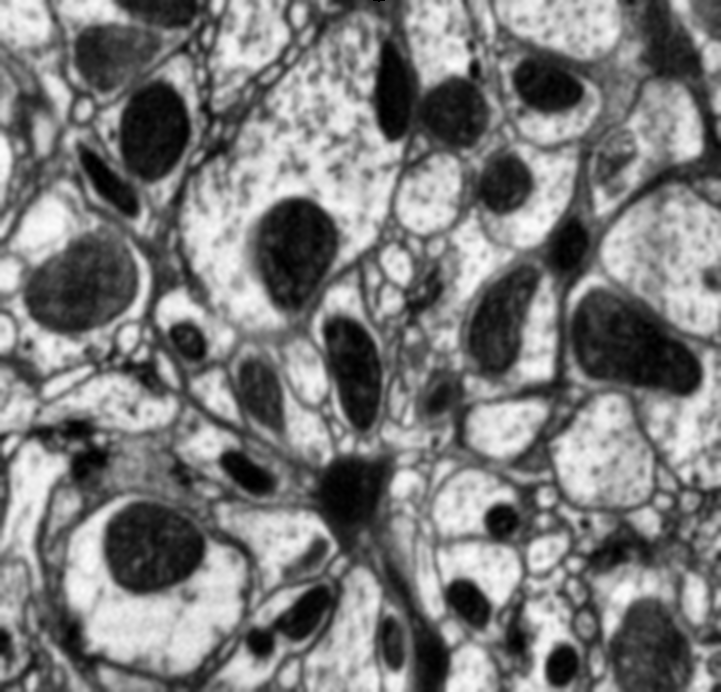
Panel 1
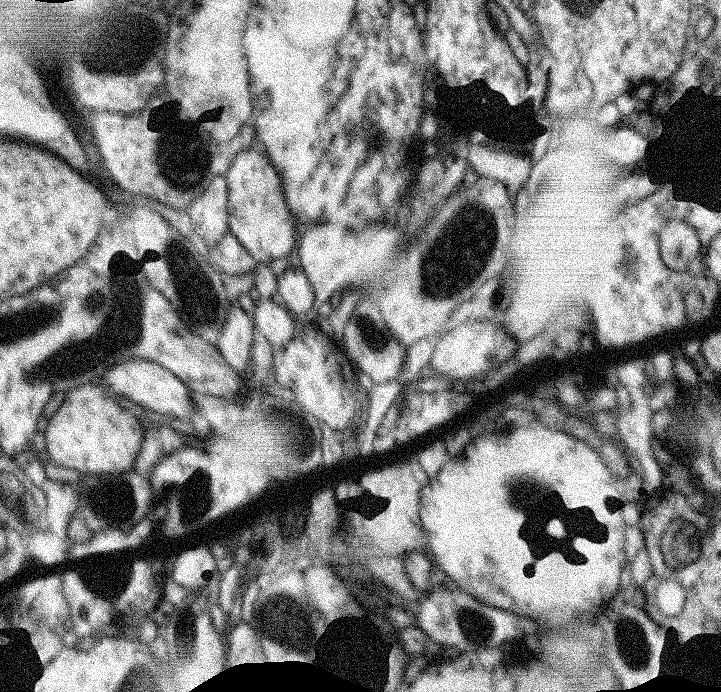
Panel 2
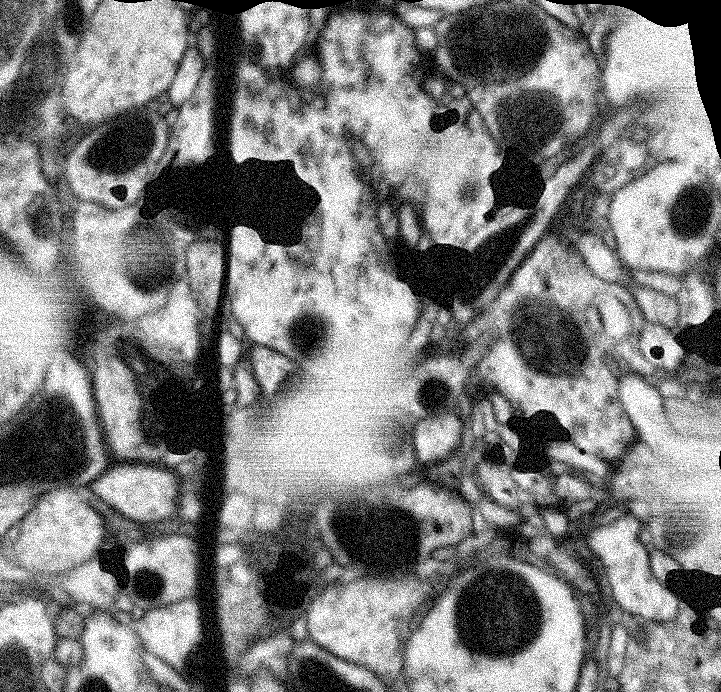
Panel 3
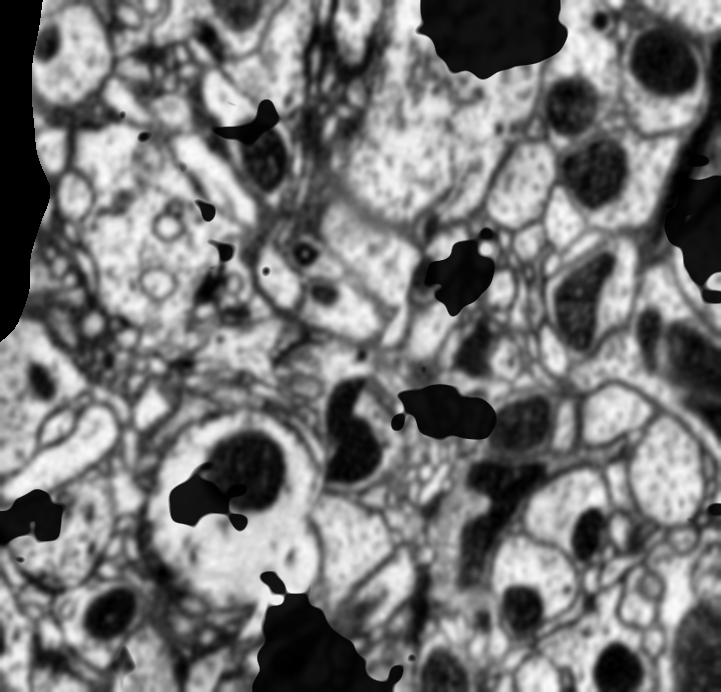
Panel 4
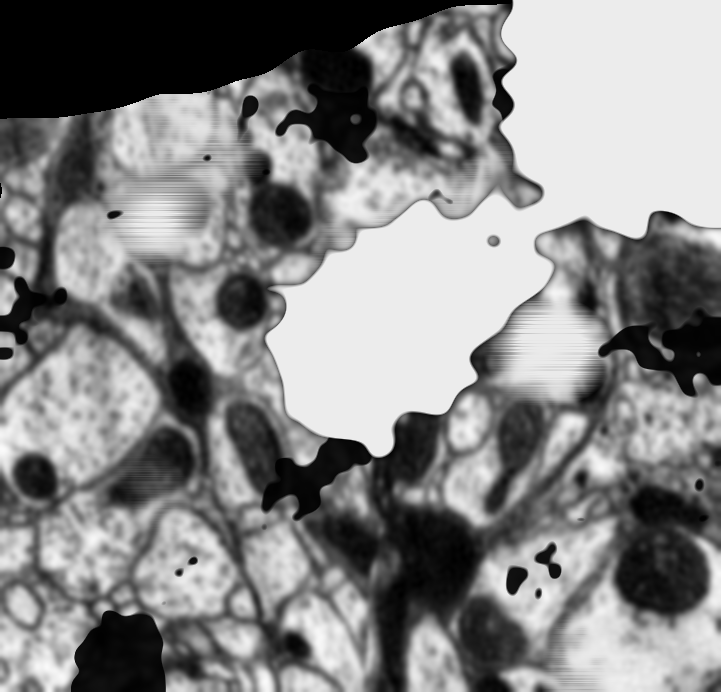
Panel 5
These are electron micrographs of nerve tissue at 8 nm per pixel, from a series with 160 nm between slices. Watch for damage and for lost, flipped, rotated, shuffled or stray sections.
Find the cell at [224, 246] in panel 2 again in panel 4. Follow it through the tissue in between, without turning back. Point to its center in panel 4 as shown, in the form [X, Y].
[526, 244]

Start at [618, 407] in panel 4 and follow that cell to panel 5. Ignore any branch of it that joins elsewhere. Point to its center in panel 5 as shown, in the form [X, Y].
[276, 563]

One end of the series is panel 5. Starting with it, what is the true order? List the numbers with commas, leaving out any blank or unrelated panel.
5, 1, 3, 4, 2

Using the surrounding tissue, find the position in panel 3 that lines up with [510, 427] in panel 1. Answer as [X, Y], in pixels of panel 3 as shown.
[152, 505]

